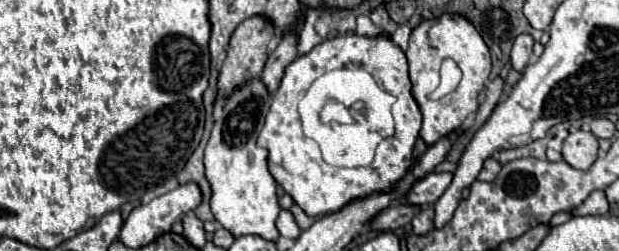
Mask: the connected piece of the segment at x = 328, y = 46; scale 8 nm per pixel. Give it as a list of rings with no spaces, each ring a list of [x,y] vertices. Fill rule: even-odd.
[[[344,33],[324,39],[310,53],[296,57],[286,67],[282,83],[272,97],[272,105],[266,115],[266,123],[260,131],[258,145],[270,151],[268,155],[270,173],[284,187],[284,191],[292,195],[296,205],[300,205],[306,215],[310,217],[330,215],[334,211],[340,211],[352,199],[366,197],[374,191],[390,191],[394,183],[398,183],[406,175],[406,171],[412,165],[412,149],[418,139],[418,131],[422,123],[422,113],[410,89],[412,85],[408,81],[406,55],[398,45],[392,43],[392,39],[386,33],[376,37]],[[338,69],[366,69],[370,75],[374,75],[382,91],[388,91],[398,99],[392,105],[396,133],[392,135],[390,145],[378,145],[372,165],[366,167],[334,167],[326,163],[324,157],[320,155],[318,145],[314,145],[308,137],[304,137],[302,123],[298,121],[296,105],[302,99],[302,93],[308,93],[308,87],[318,77]]]

